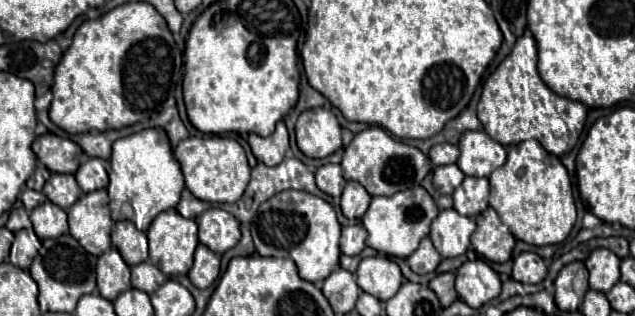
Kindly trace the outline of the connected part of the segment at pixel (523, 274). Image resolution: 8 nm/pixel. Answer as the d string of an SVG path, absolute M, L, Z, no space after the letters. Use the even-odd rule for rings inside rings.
M520 253L514 259L514 269L512 269L512 279L518 283L530 283L536 285L546 277L546 265L542 257L536 253Z

